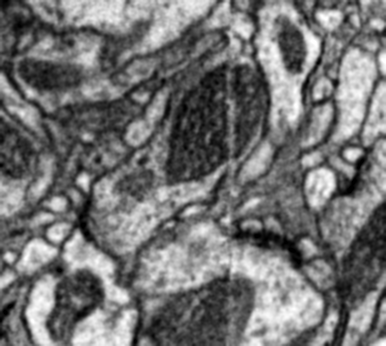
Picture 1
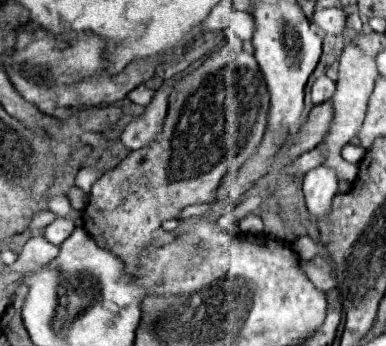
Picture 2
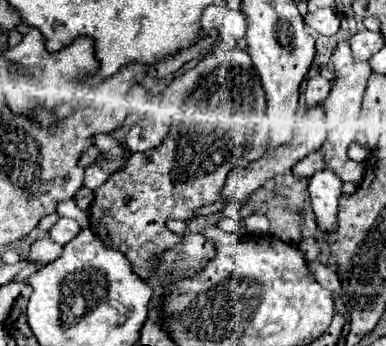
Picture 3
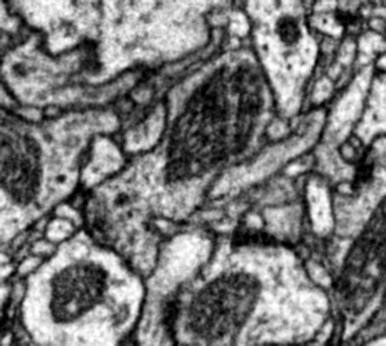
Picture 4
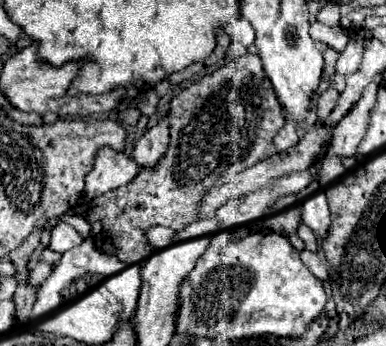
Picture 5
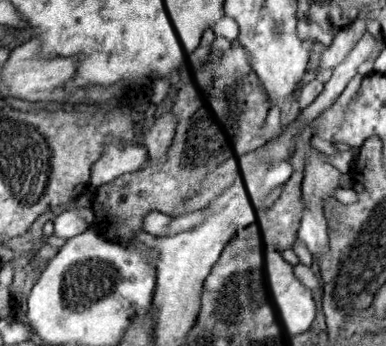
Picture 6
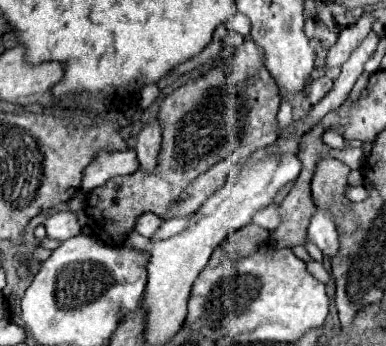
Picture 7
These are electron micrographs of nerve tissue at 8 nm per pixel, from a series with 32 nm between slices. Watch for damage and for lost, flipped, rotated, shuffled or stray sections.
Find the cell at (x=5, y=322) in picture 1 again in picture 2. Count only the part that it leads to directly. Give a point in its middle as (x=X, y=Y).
(x=11, y=325)

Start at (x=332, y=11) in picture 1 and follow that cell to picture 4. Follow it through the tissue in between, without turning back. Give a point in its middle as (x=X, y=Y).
(x=330, y=25)

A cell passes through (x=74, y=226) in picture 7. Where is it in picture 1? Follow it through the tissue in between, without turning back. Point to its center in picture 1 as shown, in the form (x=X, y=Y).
(x=57, y=233)

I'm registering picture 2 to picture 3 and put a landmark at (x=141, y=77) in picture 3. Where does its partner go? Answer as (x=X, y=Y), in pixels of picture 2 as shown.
(x=147, y=77)

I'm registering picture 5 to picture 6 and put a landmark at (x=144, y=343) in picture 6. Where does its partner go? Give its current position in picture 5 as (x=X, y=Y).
(x=130, y=341)

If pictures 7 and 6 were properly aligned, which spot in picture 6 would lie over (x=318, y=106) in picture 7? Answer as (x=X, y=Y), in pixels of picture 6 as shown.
(x=307, y=110)

